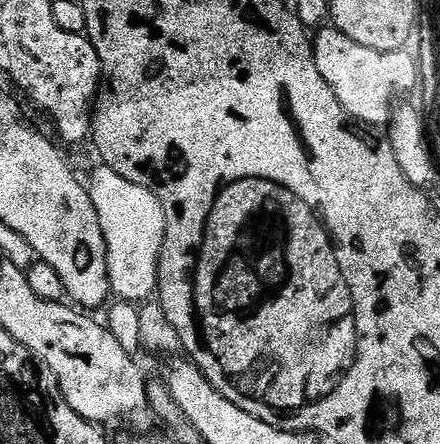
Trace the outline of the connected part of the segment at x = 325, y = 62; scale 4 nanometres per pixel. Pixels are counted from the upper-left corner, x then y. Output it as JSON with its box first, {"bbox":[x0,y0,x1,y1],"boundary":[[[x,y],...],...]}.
{"bbox":[312,26,419,125],"boundary":[[[332,26],[322,27],[312,37],[312,42],[315,66],[319,66],[323,78],[327,78],[327,86],[335,90],[335,98],[339,98],[350,118],[362,125],[388,125],[395,111],[393,99],[400,92],[409,92],[412,88],[414,91],[418,87],[419,65],[412,51],[371,50],[371,46],[359,46],[359,42],[347,38],[347,34]]]}

